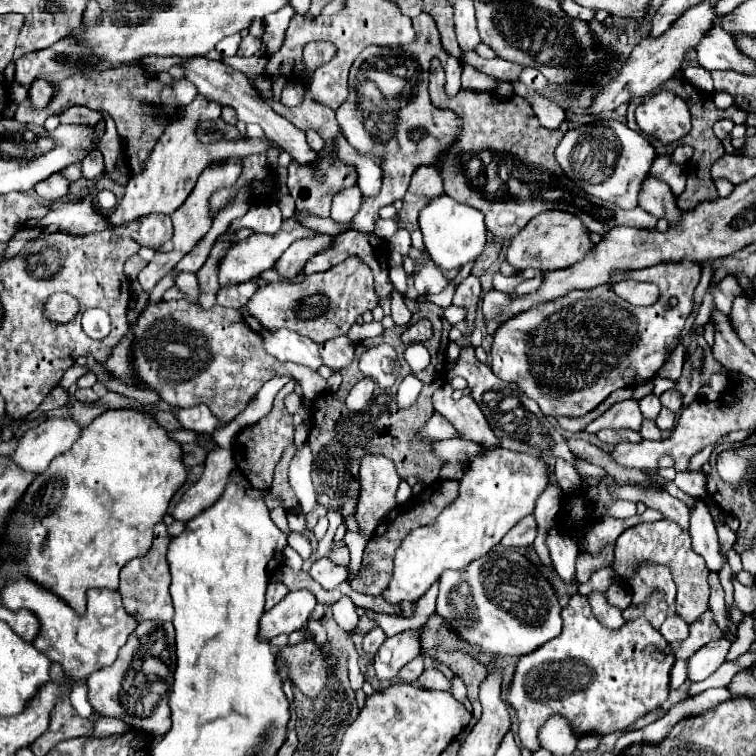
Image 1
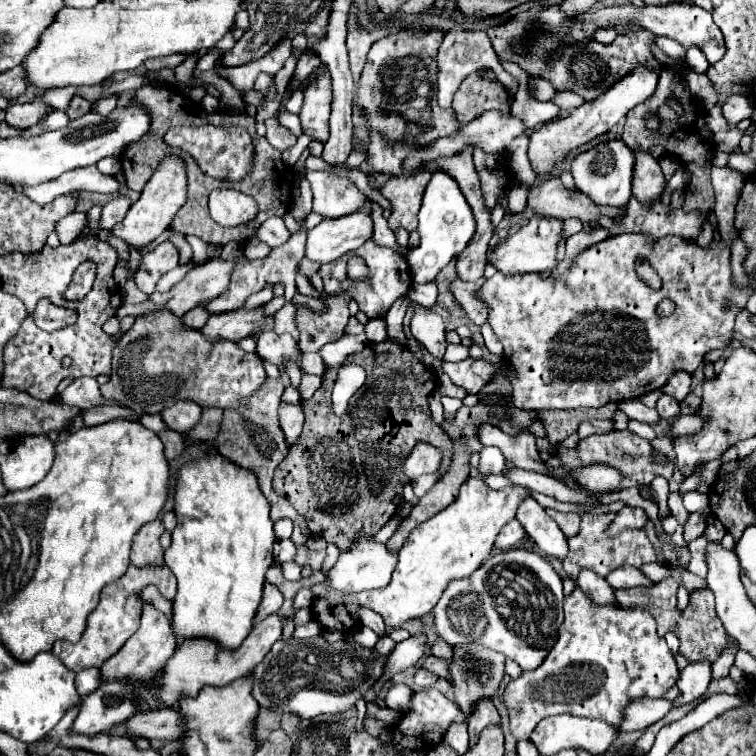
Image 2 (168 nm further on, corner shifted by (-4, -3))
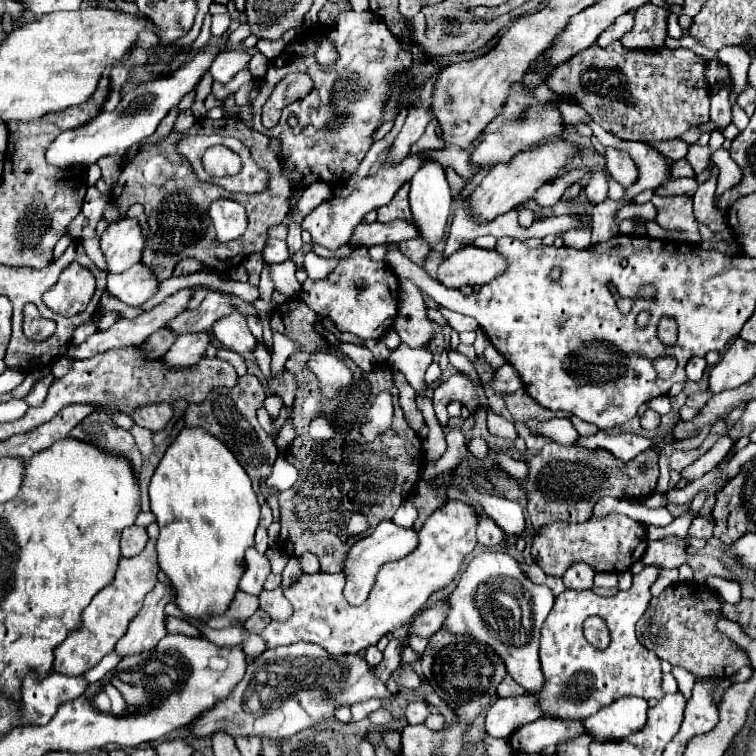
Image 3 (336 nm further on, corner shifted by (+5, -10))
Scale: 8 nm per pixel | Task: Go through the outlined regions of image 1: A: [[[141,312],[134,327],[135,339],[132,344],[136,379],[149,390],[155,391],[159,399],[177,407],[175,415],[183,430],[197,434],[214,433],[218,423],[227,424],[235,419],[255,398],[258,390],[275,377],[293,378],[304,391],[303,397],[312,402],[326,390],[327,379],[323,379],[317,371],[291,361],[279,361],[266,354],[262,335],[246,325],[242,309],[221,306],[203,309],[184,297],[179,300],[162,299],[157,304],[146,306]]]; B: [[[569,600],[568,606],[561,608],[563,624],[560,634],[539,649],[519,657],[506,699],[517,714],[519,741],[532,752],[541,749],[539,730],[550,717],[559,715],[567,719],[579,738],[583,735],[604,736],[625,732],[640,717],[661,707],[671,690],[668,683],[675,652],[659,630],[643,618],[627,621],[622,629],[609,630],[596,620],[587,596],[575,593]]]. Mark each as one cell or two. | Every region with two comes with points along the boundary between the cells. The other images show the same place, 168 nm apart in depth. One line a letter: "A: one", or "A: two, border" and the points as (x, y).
A: two, border (178, 409), (203, 403), (221, 421)
B: one

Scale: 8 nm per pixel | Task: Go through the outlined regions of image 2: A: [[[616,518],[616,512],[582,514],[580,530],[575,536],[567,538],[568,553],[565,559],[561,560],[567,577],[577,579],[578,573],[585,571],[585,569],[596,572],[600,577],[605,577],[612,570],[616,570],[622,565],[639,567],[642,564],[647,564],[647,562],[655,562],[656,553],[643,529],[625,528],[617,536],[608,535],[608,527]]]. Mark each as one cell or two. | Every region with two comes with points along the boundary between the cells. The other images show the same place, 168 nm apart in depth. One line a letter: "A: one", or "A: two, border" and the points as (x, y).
A: one

